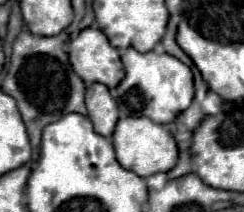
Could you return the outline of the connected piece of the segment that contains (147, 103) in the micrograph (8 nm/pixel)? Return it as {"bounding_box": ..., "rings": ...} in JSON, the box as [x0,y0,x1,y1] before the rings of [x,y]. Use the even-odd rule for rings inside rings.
{"bounding_box":[116,47,194,123],"rings":[[[134,47],[122,51],[126,77],[116,87],[116,101],[124,117],[150,117],[154,123],[170,123],[194,97],[194,77],[188,65],[168,53],[140,53]]]}

